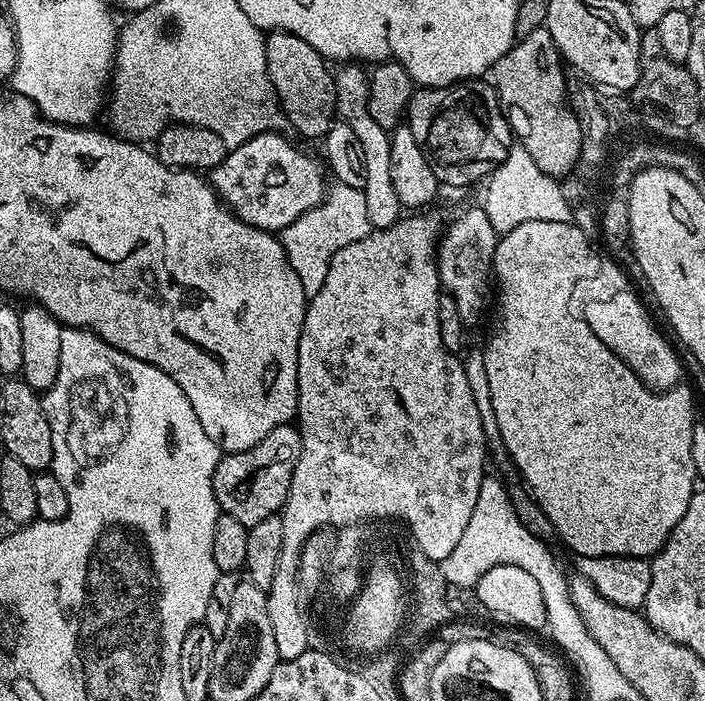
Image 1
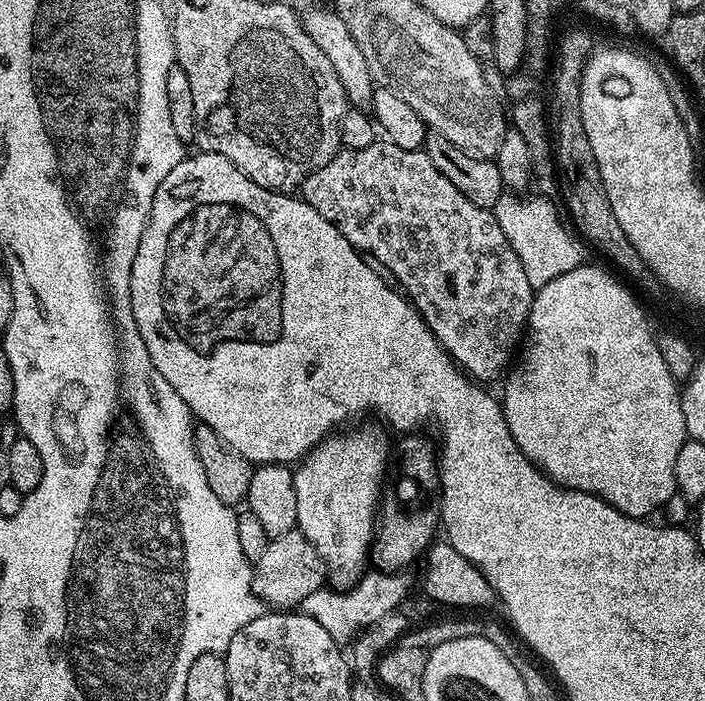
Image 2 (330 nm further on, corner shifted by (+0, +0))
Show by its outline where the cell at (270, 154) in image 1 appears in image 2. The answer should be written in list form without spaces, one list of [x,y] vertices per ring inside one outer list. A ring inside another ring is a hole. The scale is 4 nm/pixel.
[[[387,142],[371,144],[366,146],[366,150],[344,148],[336,153],[333,160],[326,162],[326,166],[322,166],[317,172],[311,172],[307,176],[302,185],[302,199],[310,206],[314,206],[314,210],[318,210],[318,214],[322,214],[322,218],[326,218],[326,222],[333,224],[351,242],[353,248],[359,250],[365,257],[375,261],[403,289],[412,305],[424,317],[428,329],[436,335],[436,341],[448,351],[448,355],[471,379],[477,382],[488,382],[484,380],[496,379],[499,381],[505,375],[506,369],[514,360],[512,351],[515,350],[516,343],[518,343],[518,348],[522,337],[525,335],[528,315],[532,309],[534,290],[530,286],[530,278],[526,278],[526,270],[522,270],[522,262],[518,262],[518,254],[514,254],[506,234],[502,234],[502,226],[498,226],[495,215],[489,209],[474,206],[474,202],[470,202],[470,198],[466,198],[466,194],[462,194],[462,190],[458,190],[458,186],[454,186],[454,182],[450,182],[450,178],[442,175],[438,166],[434,166],[434,162],[430,162],[427,152],[423,150],[402,150],[402,146],[394,146]]]

